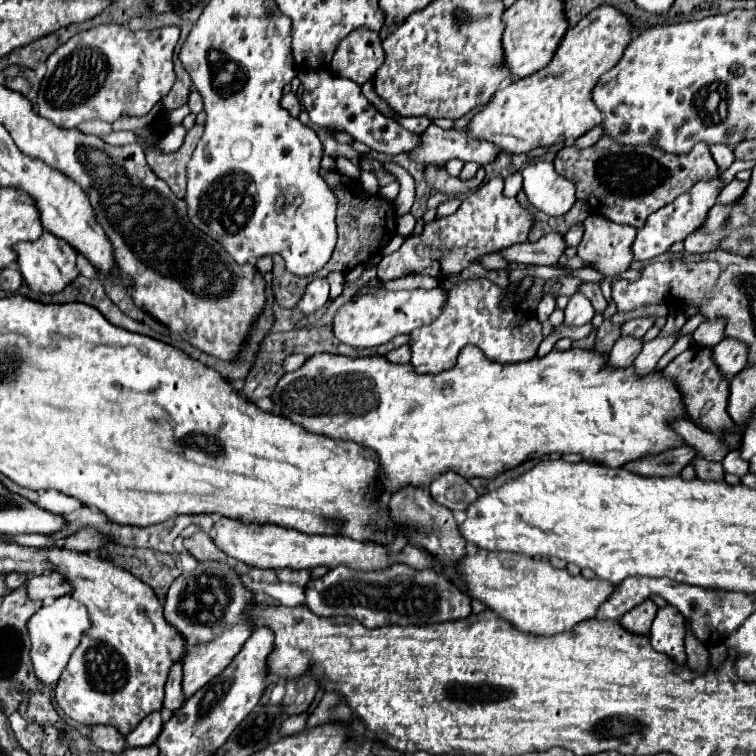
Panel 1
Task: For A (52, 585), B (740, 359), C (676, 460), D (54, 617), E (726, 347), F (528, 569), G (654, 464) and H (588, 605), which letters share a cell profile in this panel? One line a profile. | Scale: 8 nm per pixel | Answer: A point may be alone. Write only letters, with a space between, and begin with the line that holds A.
A
B E
C G
D
F H

